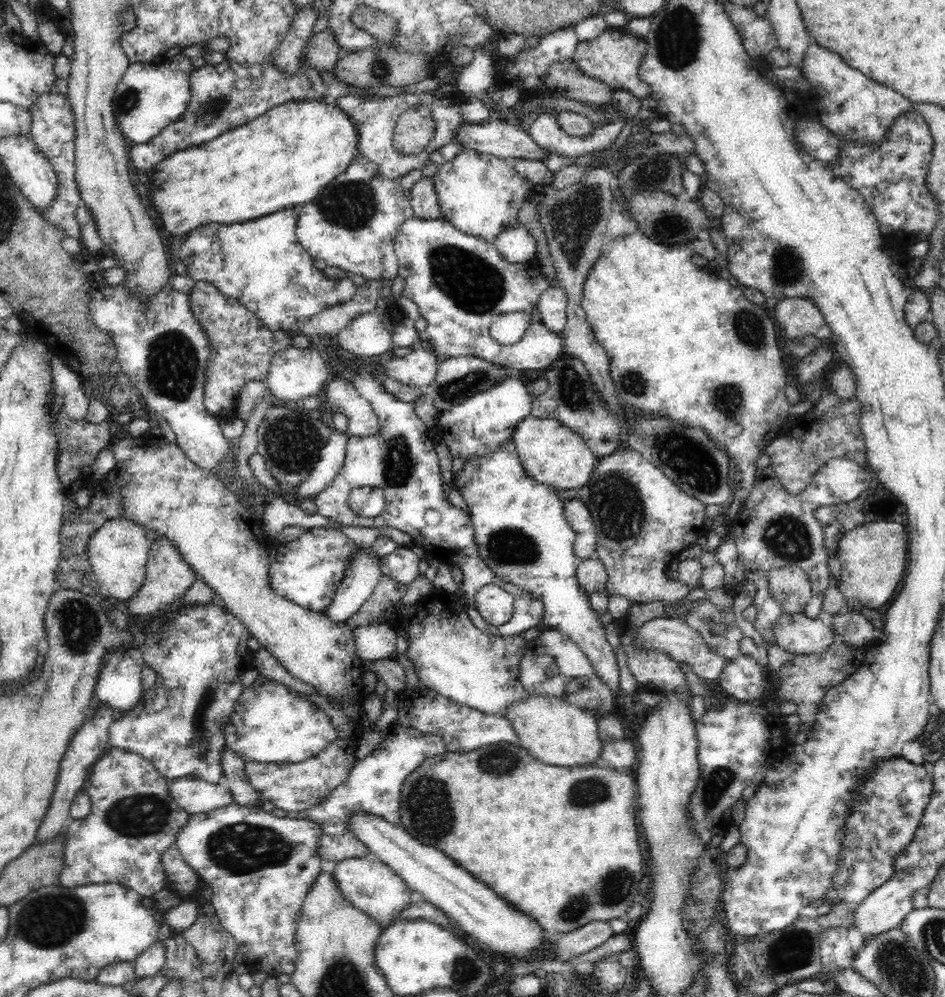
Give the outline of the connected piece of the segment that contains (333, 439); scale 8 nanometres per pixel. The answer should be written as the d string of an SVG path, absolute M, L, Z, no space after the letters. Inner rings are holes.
M333 430L308 478L298 485L298 490L293 492L292 496L288 495L291 501L297 503L306 497L314 498L315 495L332 484L343 467L348 437L346 432Z

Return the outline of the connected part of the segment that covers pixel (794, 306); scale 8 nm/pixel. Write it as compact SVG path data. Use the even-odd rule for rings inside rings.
M784 298L774 307L776 322L788 340L798 340L804 336L814 336L829 341L831 327L820 309L809 298Z

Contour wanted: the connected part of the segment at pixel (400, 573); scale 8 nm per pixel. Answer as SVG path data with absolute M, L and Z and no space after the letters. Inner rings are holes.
M400 546L392 554L379 559L381 575L388 575L394 581L408 586L419 574L418 562L420 560L420 556L416 555L413 549Z

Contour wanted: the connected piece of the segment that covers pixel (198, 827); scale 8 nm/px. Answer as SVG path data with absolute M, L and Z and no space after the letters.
M235 801L210 812L192 814L177 834L175 844L183 859L213 889L210 901L220 925L236 939L246 962L250 960L256 970L267 972L269 976L290 975L295 969L298 956L295 939L302 905L321 871L320 836L321 829L314 823L296 818L277 818L261 806L241 806Z

